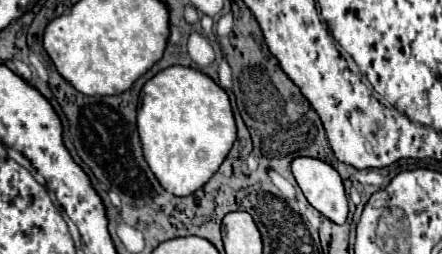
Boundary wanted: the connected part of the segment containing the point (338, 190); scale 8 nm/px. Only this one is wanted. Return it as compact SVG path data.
M298 157L292 161L292 173L308 203L332 223L342 225L348 215L348 201L342 179L334 167L320 159Z

